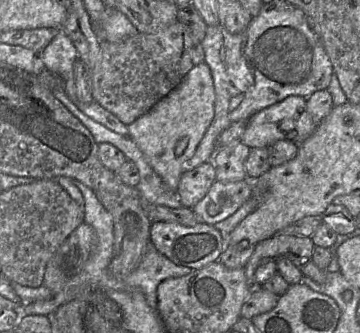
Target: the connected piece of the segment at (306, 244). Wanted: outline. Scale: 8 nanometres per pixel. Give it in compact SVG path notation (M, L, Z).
M275 234L269 239L263 240L255 245L254 253L244 267L246 278L250 284L250 277L254 276L256 269L260 264L269 260L276 260L286 255L296 255L300 260L311 260L315 244L310 237L293 236L285 234Z

